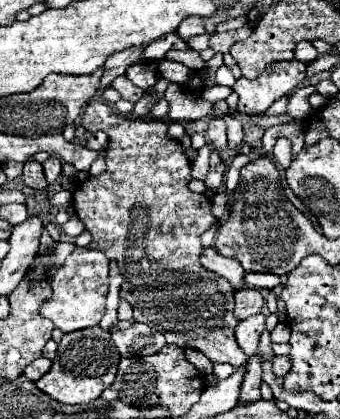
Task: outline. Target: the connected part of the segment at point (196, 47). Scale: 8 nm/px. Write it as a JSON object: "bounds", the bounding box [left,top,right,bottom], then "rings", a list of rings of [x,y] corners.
{"bounds":[188,33,210,51],"rings":[[[204,33],[204,35],[196,35],[196,37],[190,37],[188,39],[188,47],[192,49],[192,51],[204,51],[204,49],[208,49],[208,39],[210,39],[210,35],[208,33]]]}

